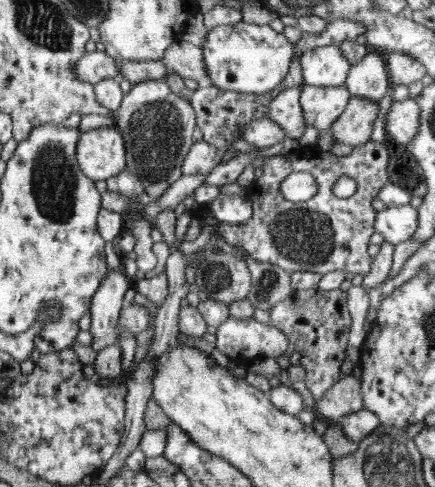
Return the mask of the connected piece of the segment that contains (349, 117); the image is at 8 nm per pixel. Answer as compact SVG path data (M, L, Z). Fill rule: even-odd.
M351 95L346 109L332 125L334 141L352 147L366 143L372 135L372 127L378 117L378 111L378 103Z

